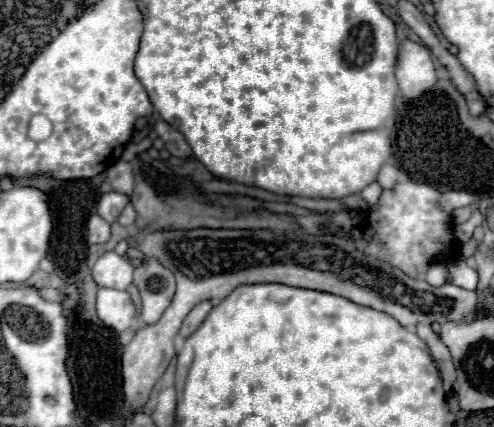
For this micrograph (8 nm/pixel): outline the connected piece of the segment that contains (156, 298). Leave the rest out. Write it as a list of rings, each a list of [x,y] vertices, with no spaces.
[[[155,258],[145,260],[135,268],[135,286],[141,294],[141,316],[145,324],[155,324],[175,294],[175,276]]]

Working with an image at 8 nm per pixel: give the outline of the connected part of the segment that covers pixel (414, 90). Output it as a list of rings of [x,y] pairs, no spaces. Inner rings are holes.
[[[405,40],[401,42],[397,60],[399,62],[395,72],[397,72],[397,82],[401,88],[403,102],[421,98],[437,82],[437,72],[429,48]]]

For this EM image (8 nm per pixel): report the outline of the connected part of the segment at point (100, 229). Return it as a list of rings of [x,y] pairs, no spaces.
[[[93,214],[87,222],[87,242],[89,244],[101,244],[111,238],[111,224],[105,222],[101,216]]]

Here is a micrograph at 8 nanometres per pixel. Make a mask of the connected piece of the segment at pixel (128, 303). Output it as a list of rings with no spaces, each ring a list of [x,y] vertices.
[[[99,288],[97,292],[97,314],[107,324],[107,328],[117,334],[135,334],[141,324],[137,318],[137,308],[125,290]]]

